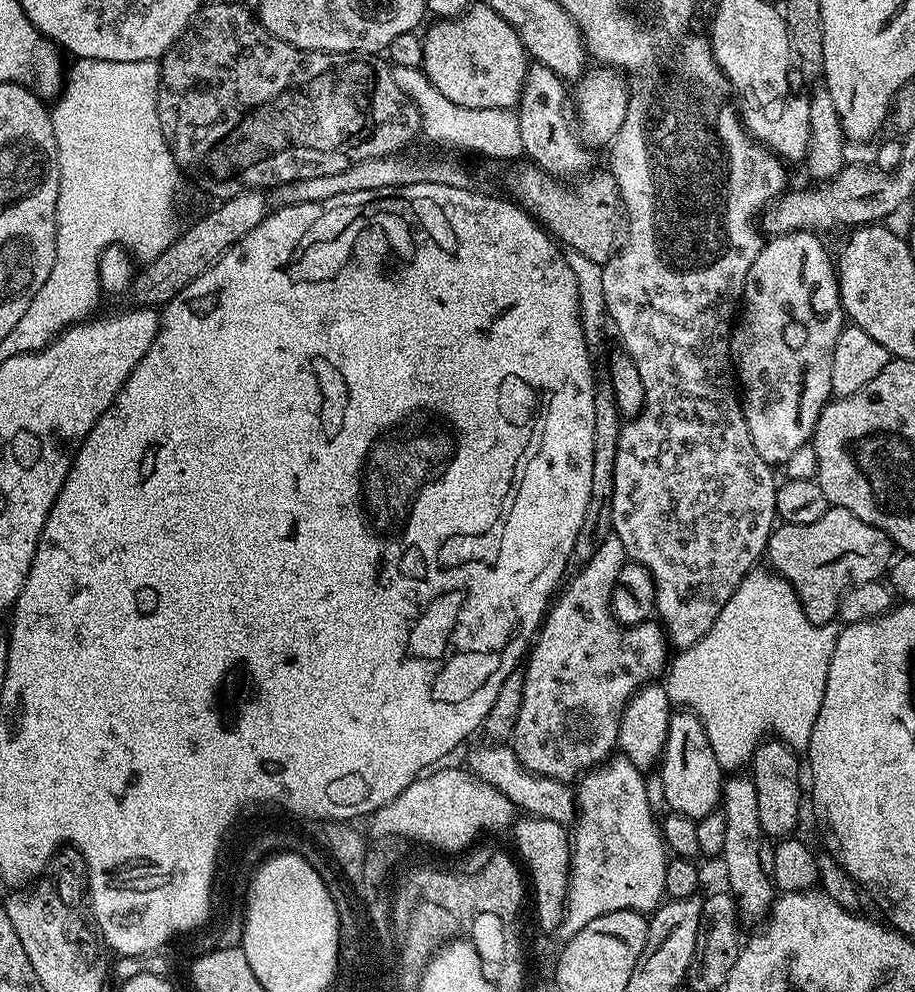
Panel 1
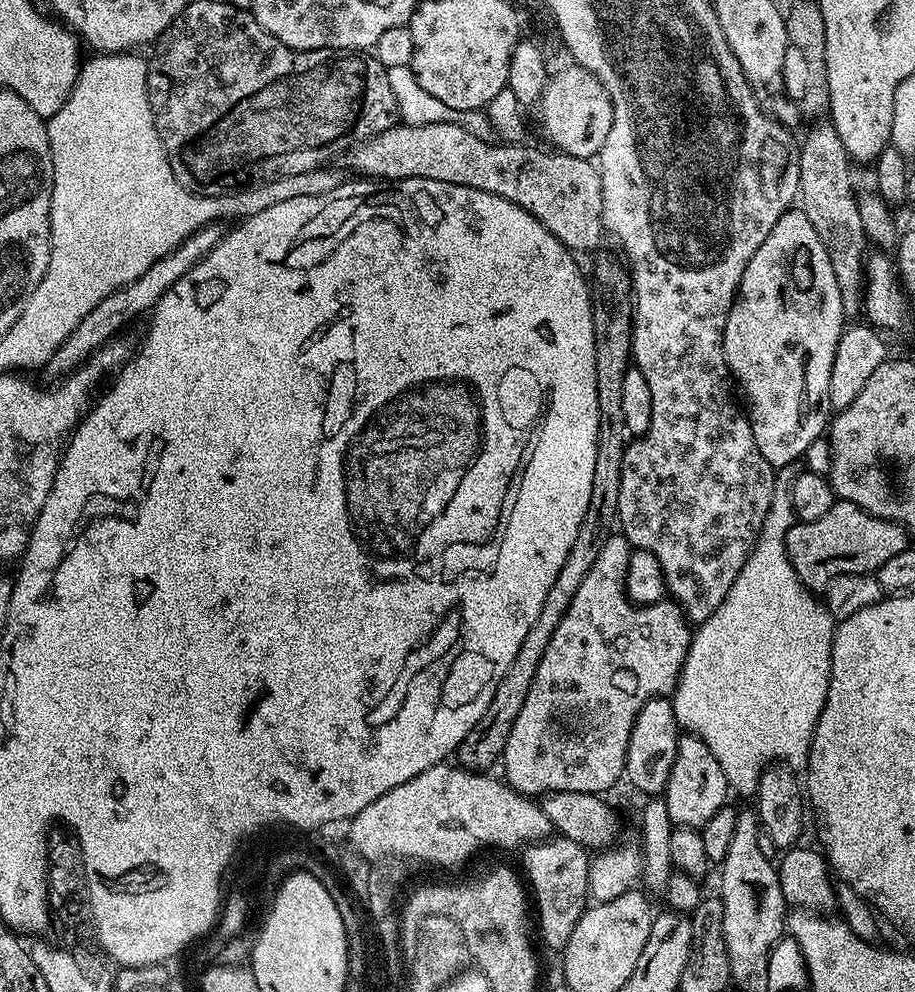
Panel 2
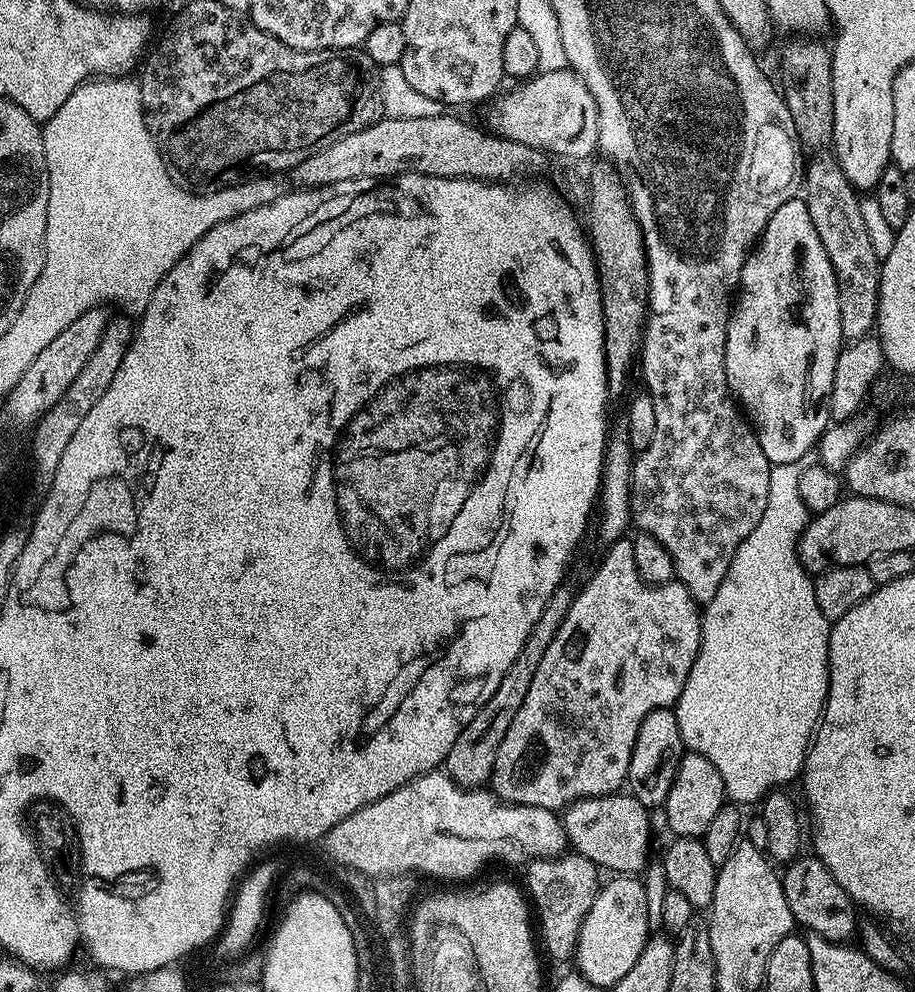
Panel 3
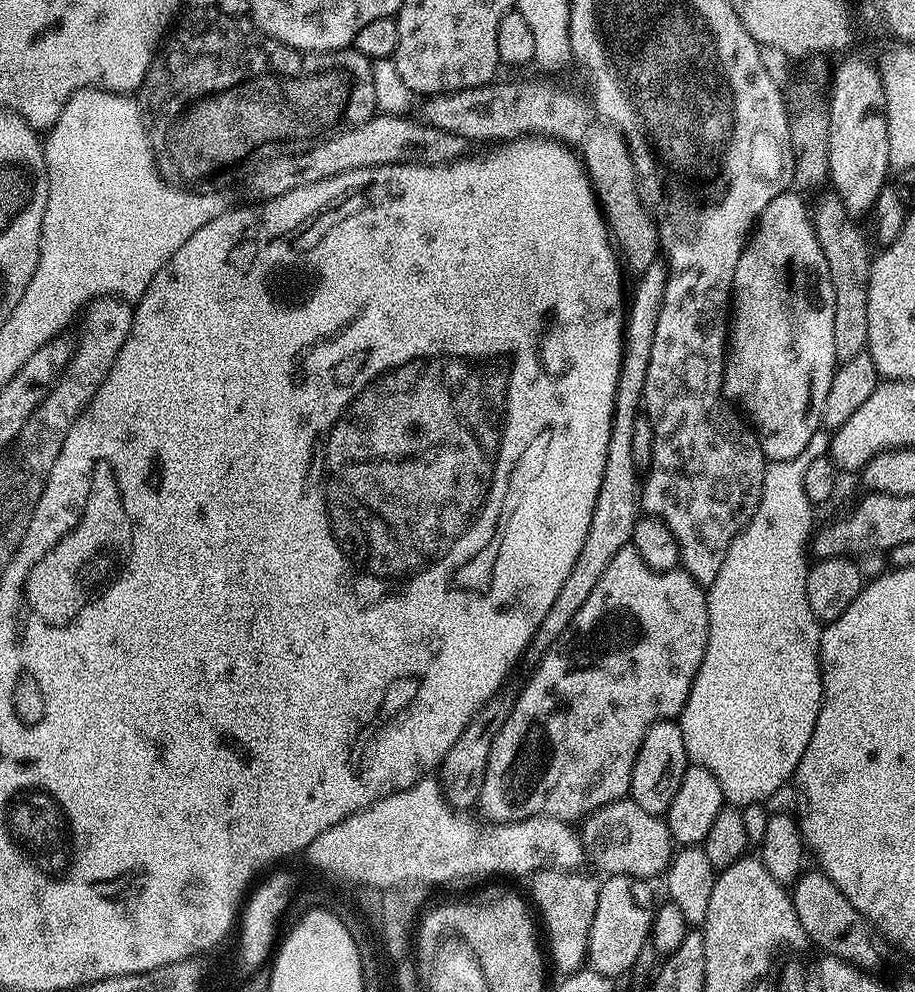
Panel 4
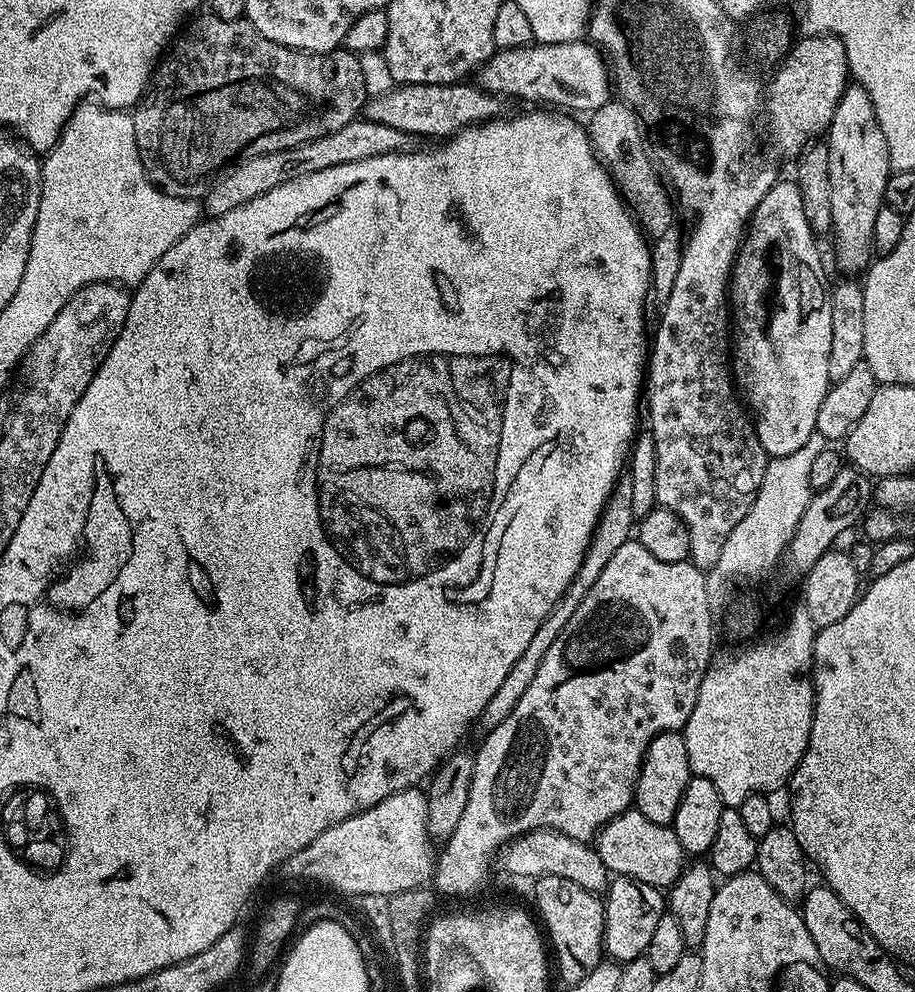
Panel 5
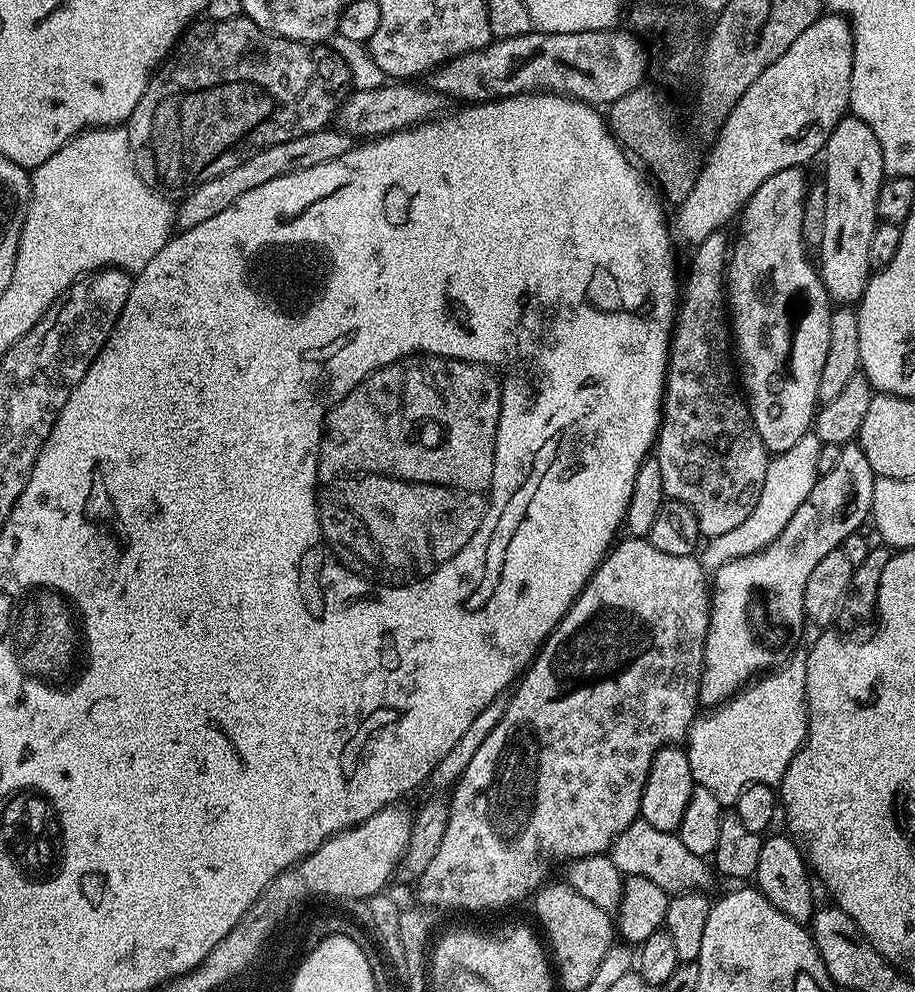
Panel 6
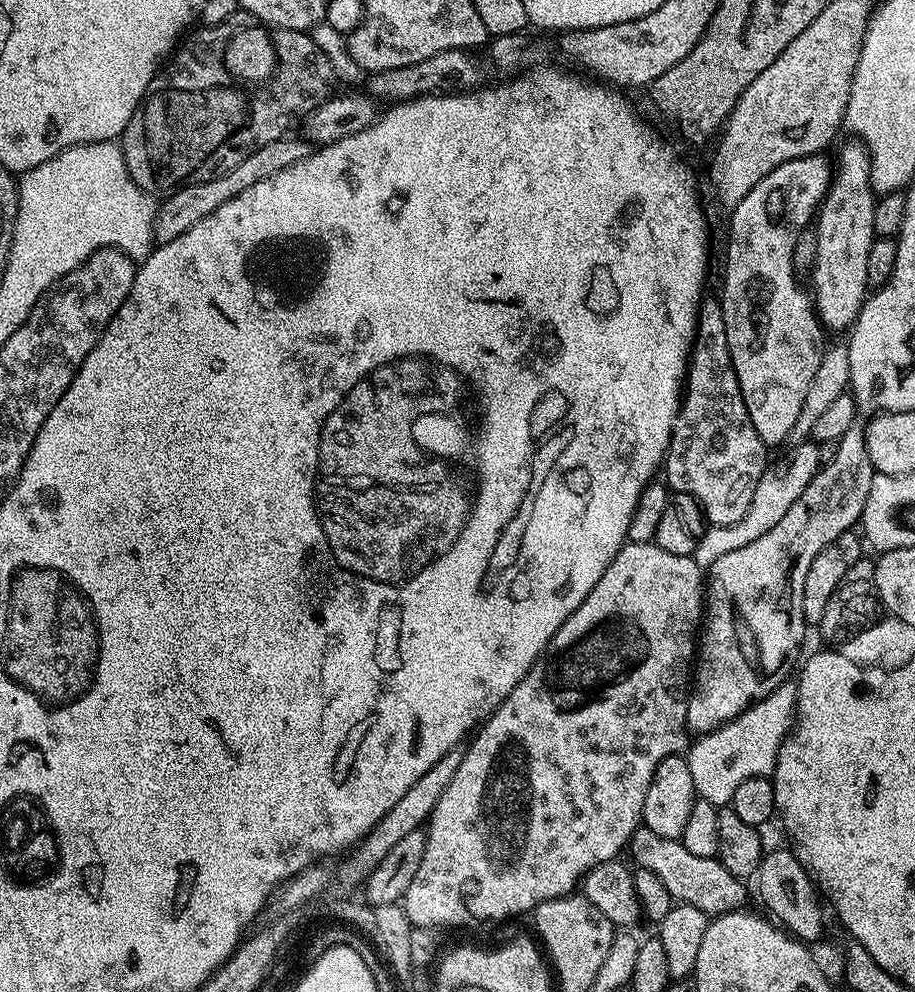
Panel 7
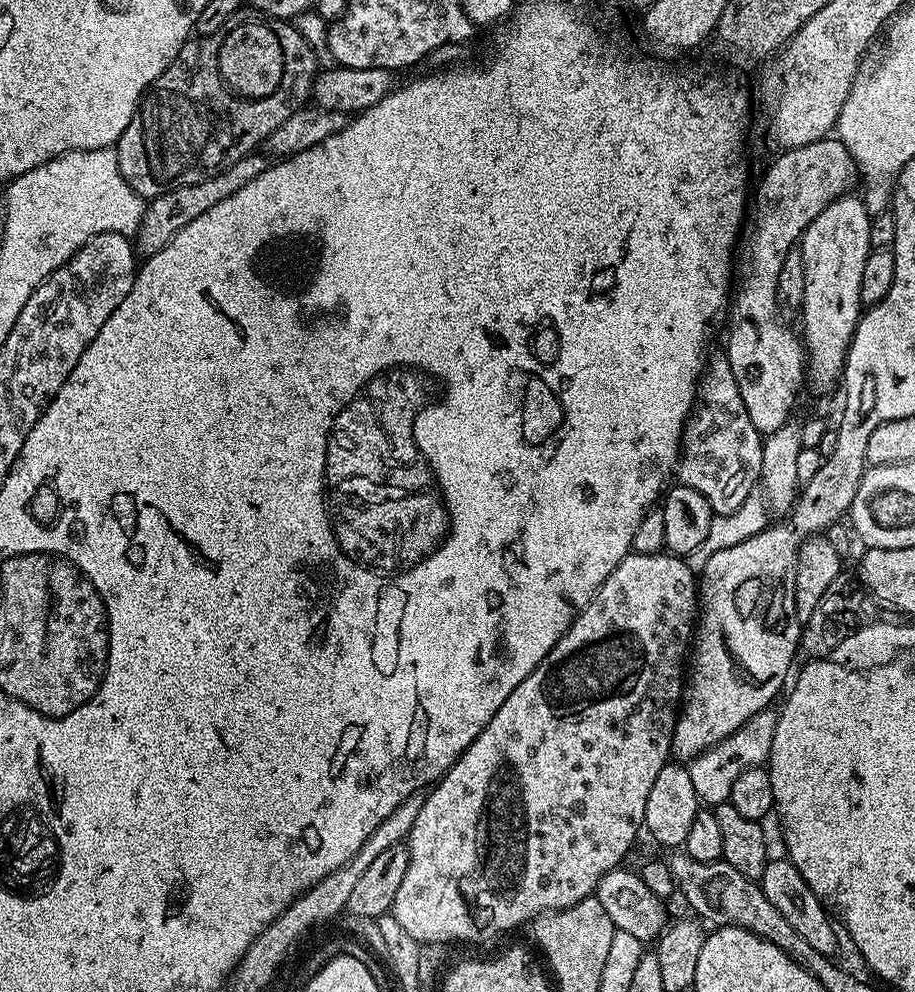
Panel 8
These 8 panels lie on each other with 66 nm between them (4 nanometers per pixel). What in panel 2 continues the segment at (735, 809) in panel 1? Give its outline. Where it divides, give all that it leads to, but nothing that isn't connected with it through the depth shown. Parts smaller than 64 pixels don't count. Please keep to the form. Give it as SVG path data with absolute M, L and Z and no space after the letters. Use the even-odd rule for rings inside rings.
M737 811L734 822L734 838L723 864L719 865L720 889L718 895L722 902L722 934L728 951L728 962L732 974L739 972L768 971L768 954L786 932L786 905L780 879L776 873L777 865L767 860L758 850L758 834L761 832L760 817L755 811Z

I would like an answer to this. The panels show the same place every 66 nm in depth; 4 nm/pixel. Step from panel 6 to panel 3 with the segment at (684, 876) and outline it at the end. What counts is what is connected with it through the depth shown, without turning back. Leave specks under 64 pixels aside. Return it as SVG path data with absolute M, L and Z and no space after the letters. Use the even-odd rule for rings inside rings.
M613 794L610 796L591 796L585 800L576 800L563 809L564 832L568 836L571 851L594 862L597 869L609 868L612 874L640 874L648 864L648 851L652 848L652 820L649 809L638 802L631 794Z

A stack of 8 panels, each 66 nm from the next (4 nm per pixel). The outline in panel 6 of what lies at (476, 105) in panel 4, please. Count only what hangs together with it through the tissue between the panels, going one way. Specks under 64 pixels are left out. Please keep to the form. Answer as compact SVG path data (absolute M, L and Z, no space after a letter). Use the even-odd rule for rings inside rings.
M385 82L382 87L374 90L349 91L336 111L335 127L353 138L375 138L389 136L392 132L400 132L403 128L411 128L412 125L422 124L425 120L437 119L445 111L445 97L427 86L419 88L416 84L419 83Z

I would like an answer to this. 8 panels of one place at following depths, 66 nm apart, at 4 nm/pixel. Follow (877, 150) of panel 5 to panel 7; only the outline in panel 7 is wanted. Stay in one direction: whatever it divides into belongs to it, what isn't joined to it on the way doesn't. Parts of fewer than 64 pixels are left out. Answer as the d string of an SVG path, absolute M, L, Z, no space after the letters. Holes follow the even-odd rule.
M848 138L841 146L836 160L834 156L832 184L814 220L816 254L812 257L811 291L814 293L816 314L820 317L821 325L828 330L851 329L870 292L866 278L866 257L870 254L870 246L876 236L876 196L871 186L871 169L868 147L855 138Z

